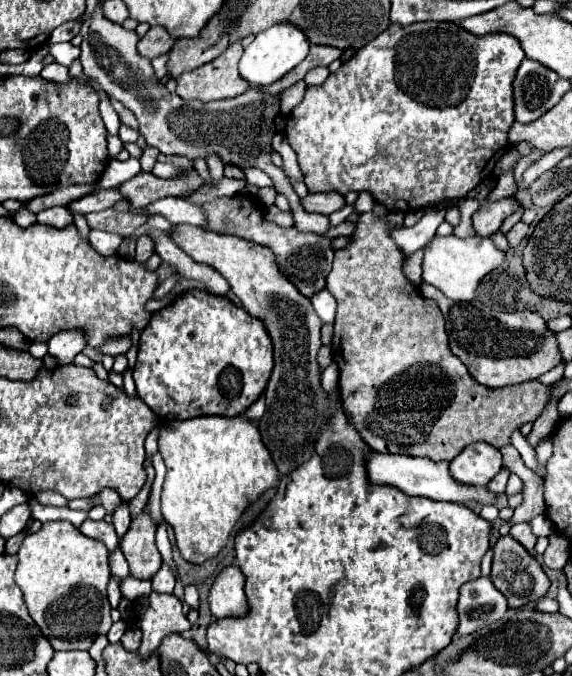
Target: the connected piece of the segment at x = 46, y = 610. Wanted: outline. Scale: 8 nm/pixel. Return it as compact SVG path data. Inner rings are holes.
M51 521L43 523L37 533L27 535L17 555L19 565L15 571L15 583L23 591L31 619L55 651L89 651L95 637L107 635L113 623L107 601L107 583L111 573L107 563L109 551L101 541L81 535L69 521Z

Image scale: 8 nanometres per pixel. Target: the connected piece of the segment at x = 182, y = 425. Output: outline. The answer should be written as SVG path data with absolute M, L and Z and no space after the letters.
M193 417L187 421L173 421L159 433L159 453L167 465L161 513L175 531L181 557L193 565L201 565L217 557L227 545L227 539L243 511L279 481L279 471L261 443L257 425L243 417Z

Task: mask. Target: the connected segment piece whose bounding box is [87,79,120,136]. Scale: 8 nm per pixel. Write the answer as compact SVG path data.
M87 79L87 83L99 93L99 110L107 131L112 135L118 136L120 119L116 111L111 107L107 93L99 87L99 83L93 83L91 79Z

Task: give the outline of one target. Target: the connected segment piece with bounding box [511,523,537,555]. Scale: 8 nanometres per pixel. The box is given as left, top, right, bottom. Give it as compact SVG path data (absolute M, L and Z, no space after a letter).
M517 523L517 525L513 525L511 527L511 535L533 555L535 551L533 551L533 547L535 547L535 541L537 541L537 537L531 533L531 529L529 529L529 523Z

